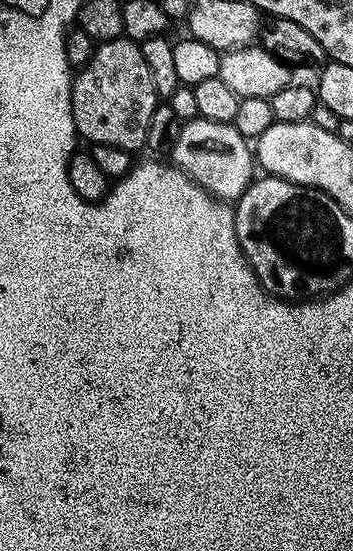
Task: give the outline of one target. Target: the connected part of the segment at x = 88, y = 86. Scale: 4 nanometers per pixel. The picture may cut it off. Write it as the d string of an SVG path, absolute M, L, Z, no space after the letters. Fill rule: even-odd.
M122 35L114 39L114 41L103 41L96 46L97 49L89 57L89 62L82 67L81 70L76 70L73 77L73 90L71 91L71 111L73 112L73 124L75 126L75 133L78 138L86 137L89 143L93 145L110 145L111 147L119 147L120 149L127 149L130 151L144 150L146 148L145 140L147 139L147 131L151 123L151 115L156 111L159 104L159 96L156 91L155 83L151 77L151 70L143 57L143 51L140 44L135 41L130 41L128 37Z

